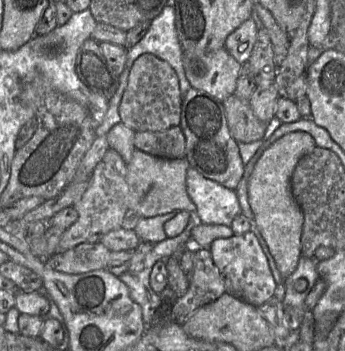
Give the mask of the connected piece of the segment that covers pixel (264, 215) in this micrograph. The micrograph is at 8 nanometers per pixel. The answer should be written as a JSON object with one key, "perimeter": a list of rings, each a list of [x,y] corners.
{"perimeter":[[[304,131],[287,133],[272,143],[257,161],[248,183],[249,203],[258,228],[275,260],[281,276],[286,279],[297,268],[301,254],[304,214],[291,190],[293,170],[304,155],[316,147],[315,139]]]}

